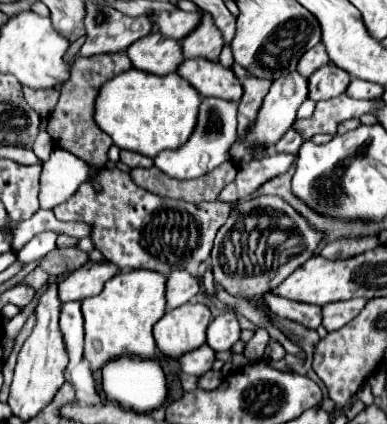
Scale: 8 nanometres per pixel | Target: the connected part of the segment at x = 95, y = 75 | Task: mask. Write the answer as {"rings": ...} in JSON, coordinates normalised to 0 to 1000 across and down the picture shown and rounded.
{"rings":[[[300,123],[300,127],[253,127],[253,132],[191,132],[186,146],[186,175],[181,184],[160,198],[155,208],[155,236],[145,245],[145,255],[129,264],[124,278],[124,316],[140,330],[145,349],[176,354],[181,363],[202,368],[207,377],[217,377],[233,396],[269,396],[279,382],[279,349],[289,344],[289,325],[269,321],[269,311],[258,311],[258,302],[248,302],[248,292],[238,292],[238,245],[248,236],[248,217],[258,212],[258,203],[284,189],[300,175],[315,175],[326,165],[336,165],[341,151],[326,132],[326,123]]]}

